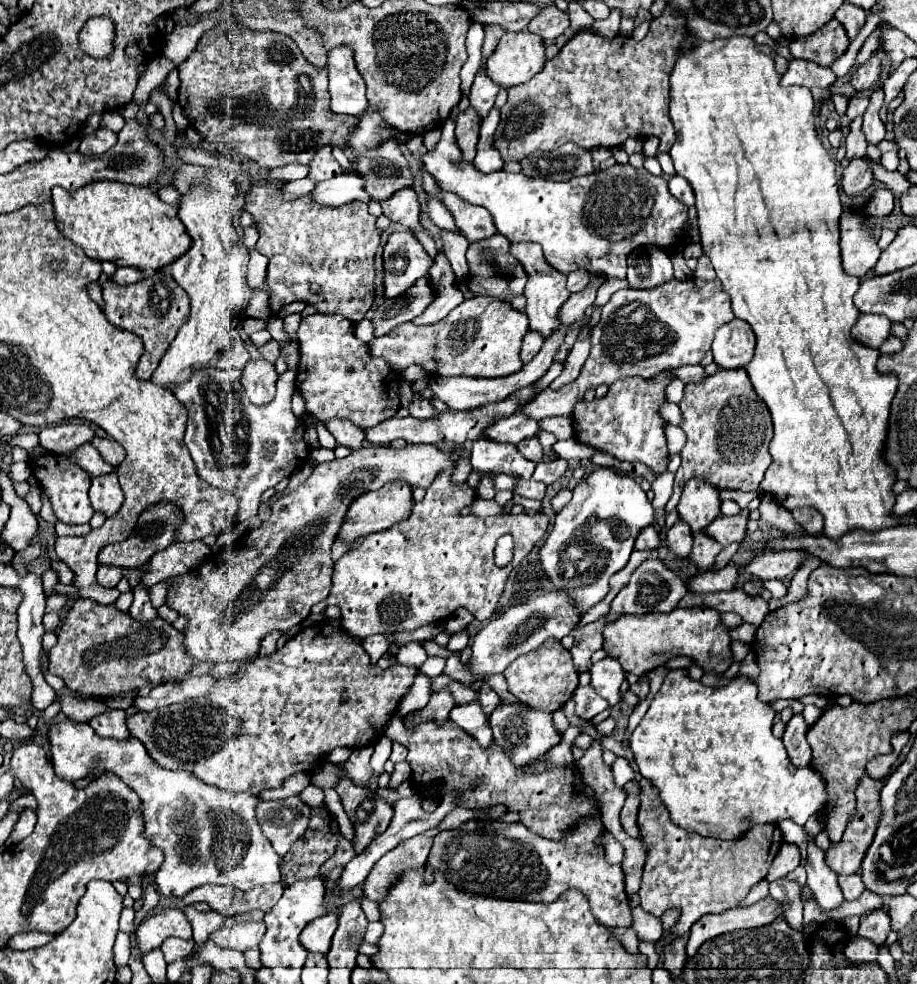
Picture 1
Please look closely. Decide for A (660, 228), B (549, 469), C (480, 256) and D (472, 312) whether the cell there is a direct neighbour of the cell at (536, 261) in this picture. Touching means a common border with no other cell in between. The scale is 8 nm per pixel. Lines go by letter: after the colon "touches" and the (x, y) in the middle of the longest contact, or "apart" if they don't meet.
A: touches (543, 255)
B: apart
C: touches (522, 267)
D: touches (528, 320)

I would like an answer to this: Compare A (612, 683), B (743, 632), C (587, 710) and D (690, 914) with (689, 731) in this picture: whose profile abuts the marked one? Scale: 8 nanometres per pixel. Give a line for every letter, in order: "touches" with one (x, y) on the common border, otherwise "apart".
A: apart
B: apart
C: apart
D: touches (696, 831)

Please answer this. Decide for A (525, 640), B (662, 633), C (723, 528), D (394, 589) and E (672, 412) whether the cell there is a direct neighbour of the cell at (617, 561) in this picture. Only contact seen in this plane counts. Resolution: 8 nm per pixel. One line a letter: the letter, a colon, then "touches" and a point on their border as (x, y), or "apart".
A: touches (571, 597)
B: apart
C: apart
D: touches (545, 536)
E: apart

